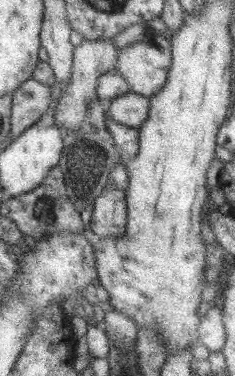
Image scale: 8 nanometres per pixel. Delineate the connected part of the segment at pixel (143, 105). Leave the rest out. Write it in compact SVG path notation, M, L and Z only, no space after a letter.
M129 90L110 100L106 109L108 118L113 123L138 129L146 120L149 109L149 97L135 94Z

